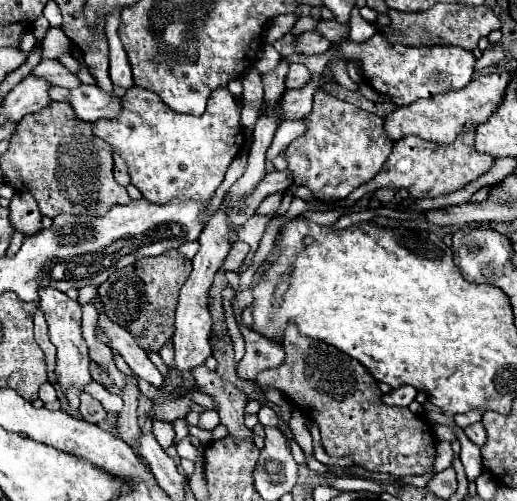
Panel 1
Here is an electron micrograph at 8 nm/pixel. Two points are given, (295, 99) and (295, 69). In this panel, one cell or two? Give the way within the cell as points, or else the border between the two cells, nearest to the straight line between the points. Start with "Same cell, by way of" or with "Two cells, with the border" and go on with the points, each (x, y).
Two cells, with the border (287, 89), (303, 88), (304, 86), (306, 86), (306, 84), (308, 84), (308, 82), (310, 82), (312, 77)

